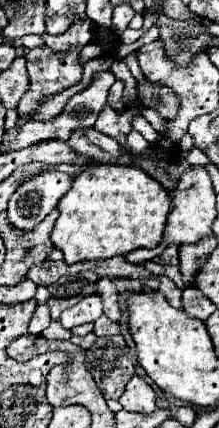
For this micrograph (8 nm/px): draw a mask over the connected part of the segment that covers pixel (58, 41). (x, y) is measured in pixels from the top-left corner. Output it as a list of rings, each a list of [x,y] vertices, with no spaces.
[[[85,20],[79,22],[75,26],[71,26],[65,34],[61,36],[49,36],[43,34],[45,44],[53,50],[53,52],[67,52],[67,50],[75,50],[75,48],[83,48],[85,44],[89,44],[93,40],[93,22]]]

